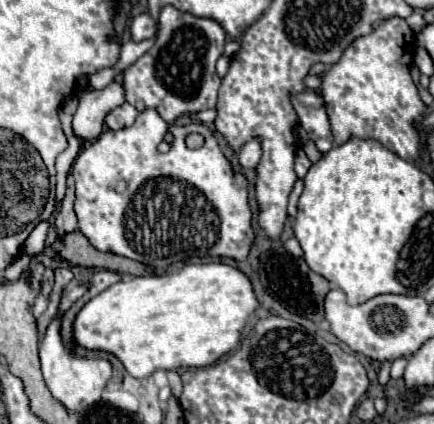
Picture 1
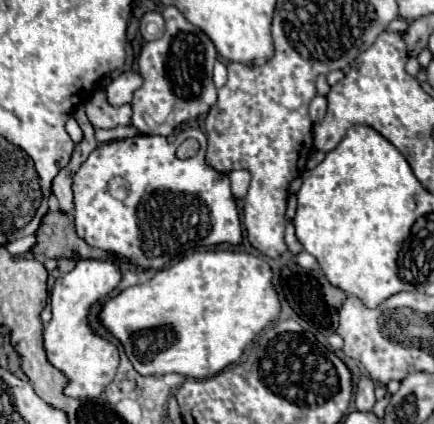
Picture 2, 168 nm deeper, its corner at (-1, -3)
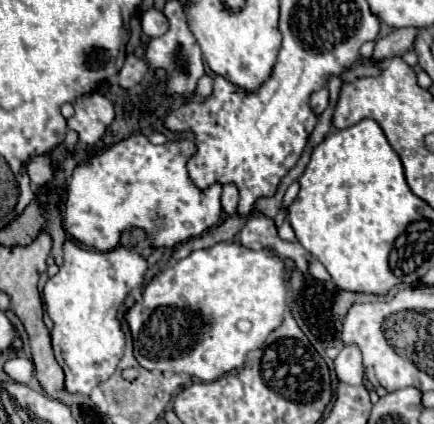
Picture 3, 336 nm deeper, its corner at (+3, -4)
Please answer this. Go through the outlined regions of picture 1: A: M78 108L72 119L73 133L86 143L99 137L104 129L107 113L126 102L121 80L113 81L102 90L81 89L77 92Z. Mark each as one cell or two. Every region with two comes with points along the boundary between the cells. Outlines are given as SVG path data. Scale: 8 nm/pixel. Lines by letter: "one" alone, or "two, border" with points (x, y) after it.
A: one

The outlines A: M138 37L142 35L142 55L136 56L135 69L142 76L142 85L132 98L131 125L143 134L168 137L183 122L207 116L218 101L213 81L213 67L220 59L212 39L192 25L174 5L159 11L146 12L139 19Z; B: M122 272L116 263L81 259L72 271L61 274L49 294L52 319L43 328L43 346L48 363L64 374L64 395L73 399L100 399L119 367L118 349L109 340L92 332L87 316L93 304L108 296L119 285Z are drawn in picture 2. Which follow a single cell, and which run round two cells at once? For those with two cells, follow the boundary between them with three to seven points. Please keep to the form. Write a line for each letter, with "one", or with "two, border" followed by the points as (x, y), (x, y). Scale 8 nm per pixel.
A: two, border (160, 10), (164, 21), (162, 34), (158, 38), (142, 43)
B: one

